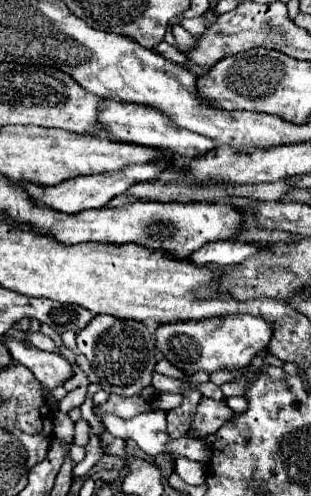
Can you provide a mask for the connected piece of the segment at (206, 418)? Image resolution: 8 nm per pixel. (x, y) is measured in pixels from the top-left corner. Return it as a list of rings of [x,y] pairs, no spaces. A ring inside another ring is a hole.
[[[202,397],[198,411],[192,417],[192,427],[200,435],[208,435],[208,433],[216,433],[224,423],[232,421],[234,417],[236,417],[236,413],[224,401],[210,401],[210,399]]]

